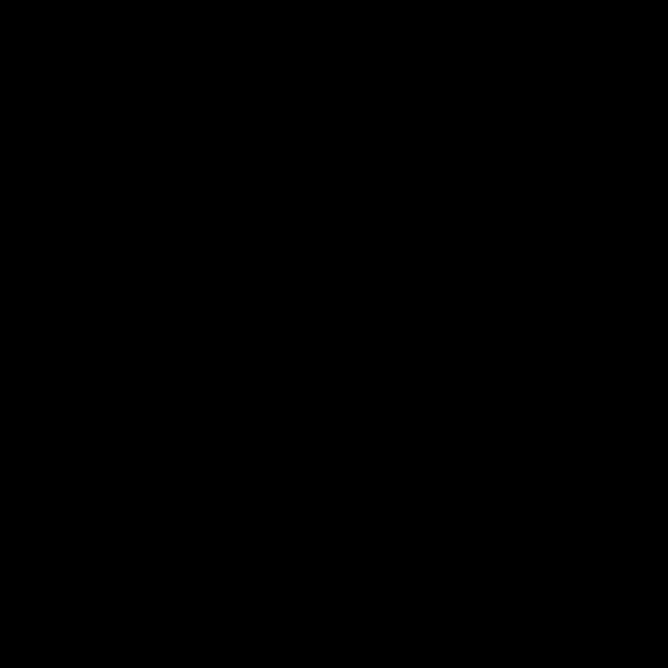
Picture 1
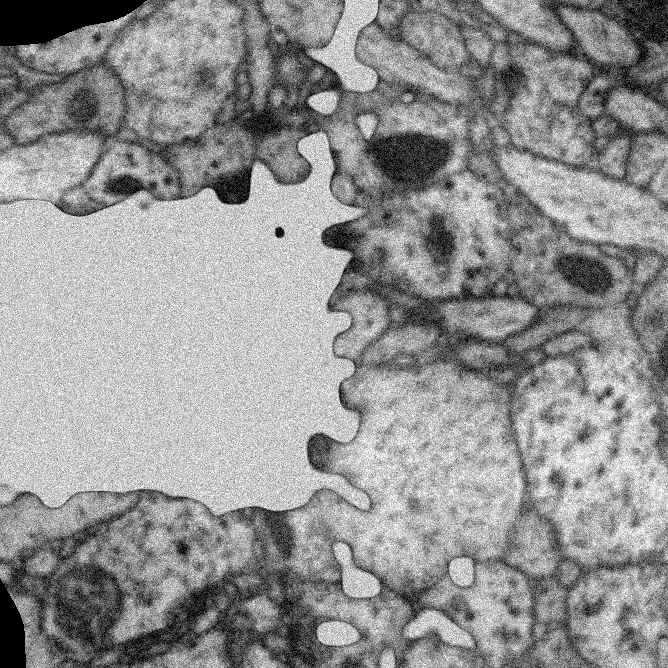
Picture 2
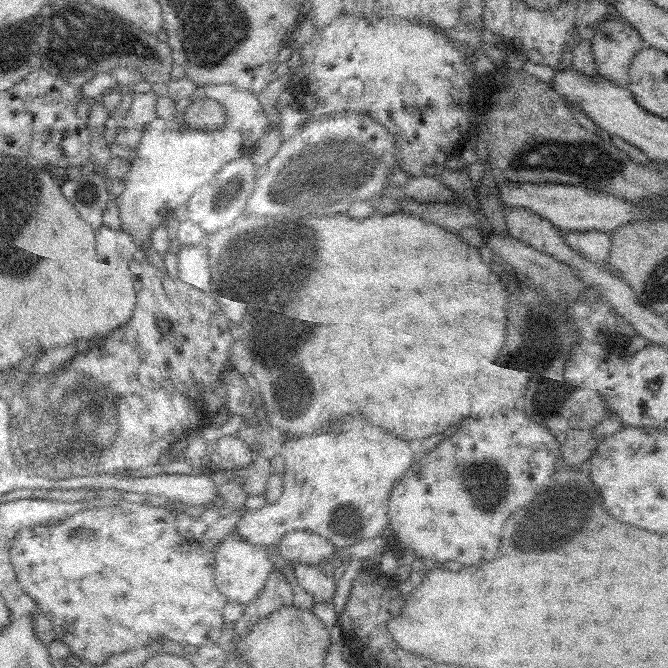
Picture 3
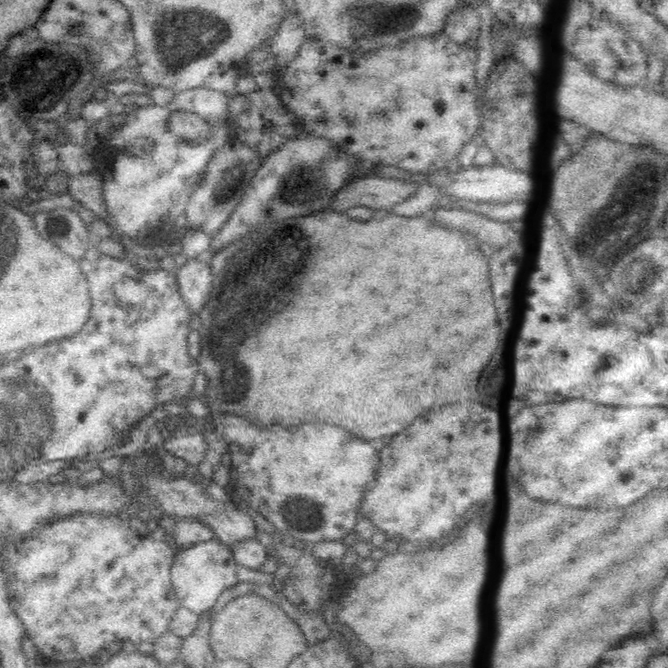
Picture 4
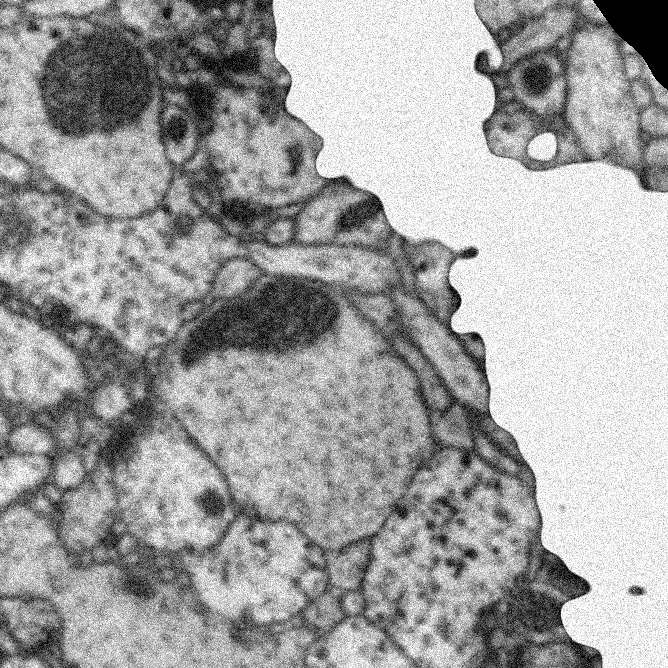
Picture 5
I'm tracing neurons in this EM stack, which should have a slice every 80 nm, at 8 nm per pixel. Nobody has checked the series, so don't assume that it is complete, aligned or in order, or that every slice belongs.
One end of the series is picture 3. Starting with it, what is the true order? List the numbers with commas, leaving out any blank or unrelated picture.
3, 4, 2, 5

